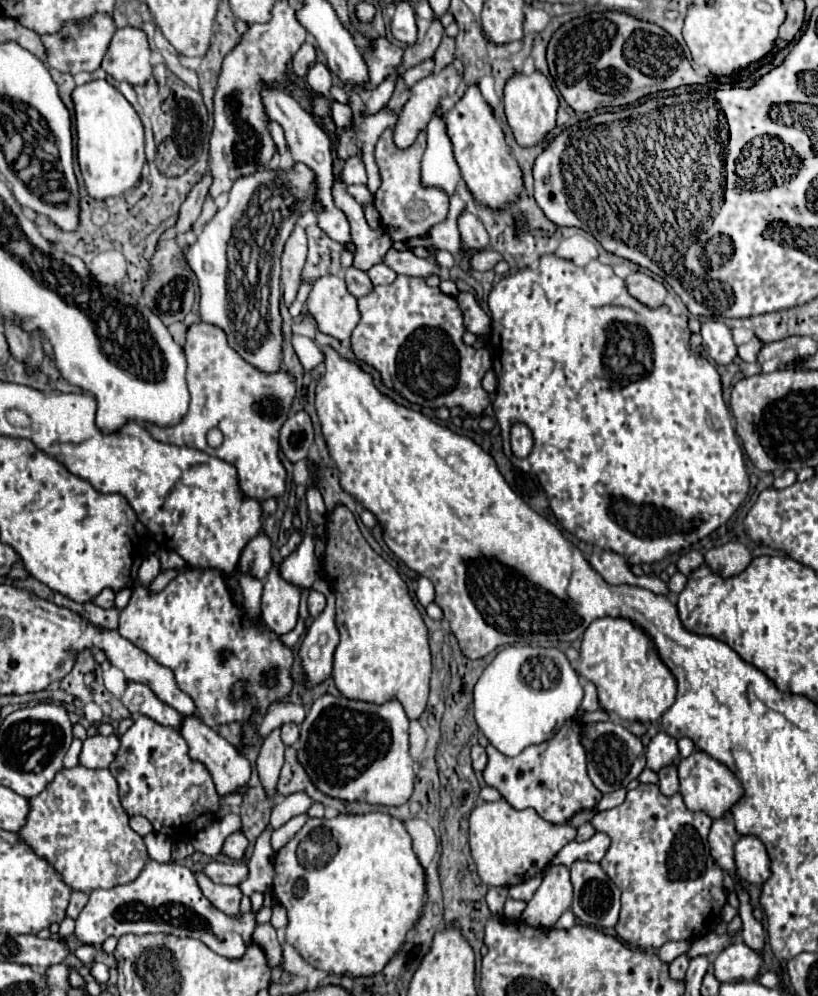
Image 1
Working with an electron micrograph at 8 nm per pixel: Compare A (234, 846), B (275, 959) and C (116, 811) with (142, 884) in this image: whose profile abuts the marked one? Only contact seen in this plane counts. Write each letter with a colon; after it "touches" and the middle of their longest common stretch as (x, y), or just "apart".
A: apart
B: touches (252, 933)
C: touches (124, 882)

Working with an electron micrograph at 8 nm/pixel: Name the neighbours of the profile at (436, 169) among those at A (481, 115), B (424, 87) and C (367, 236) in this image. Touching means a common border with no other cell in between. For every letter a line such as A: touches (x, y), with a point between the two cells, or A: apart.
A: touches (451, 148)
B: touches (430, 120)
C: apart

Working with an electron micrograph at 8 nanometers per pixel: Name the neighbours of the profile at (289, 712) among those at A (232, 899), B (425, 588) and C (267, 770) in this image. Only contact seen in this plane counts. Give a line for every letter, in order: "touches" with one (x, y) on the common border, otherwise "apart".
A: apart
B: apart
C: touches (271, 731)

